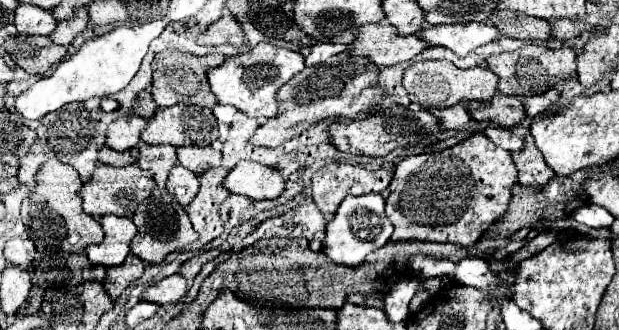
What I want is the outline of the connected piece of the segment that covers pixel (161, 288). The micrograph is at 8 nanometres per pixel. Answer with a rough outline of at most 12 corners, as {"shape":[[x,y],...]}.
{"shape":[[176,273],[150,285],[140,301],[178,303],[186,279]]}

